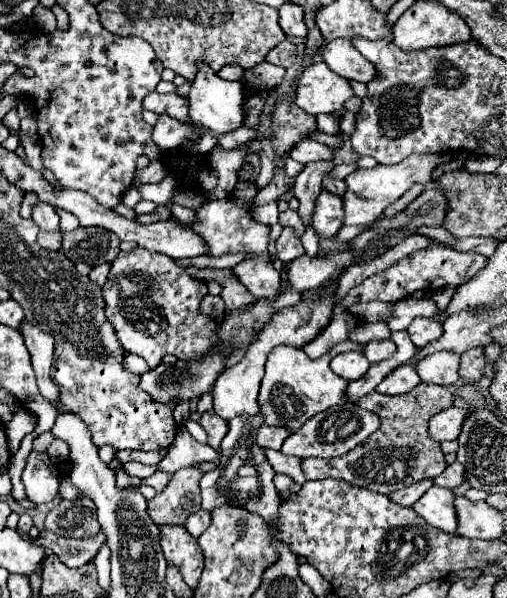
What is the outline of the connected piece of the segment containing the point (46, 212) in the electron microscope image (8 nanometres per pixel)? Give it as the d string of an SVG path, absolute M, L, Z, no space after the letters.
M38 202L36 206L32 206L32 220L40 226L40 230L46 230L46 232L56 232L60 230L58 228L58 214L56 210L50 206L50 204L44 204L44 202Z

